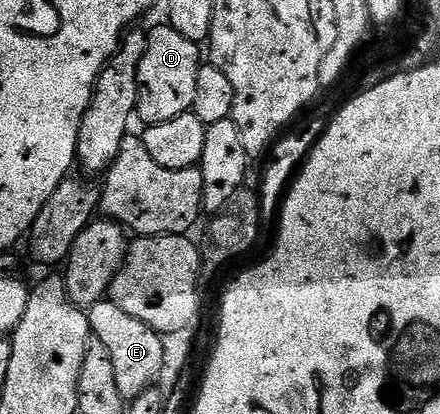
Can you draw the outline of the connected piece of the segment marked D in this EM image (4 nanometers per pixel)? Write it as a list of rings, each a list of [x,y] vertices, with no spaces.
[[[168,24],[150,29],[148,36],[147,52],[143,52],[143,60],[139,60],[136,117],[142,118],[145,126],[154,126],[192,111],[195,80],[203,65],[203,50],[198,43],[187,40],[187,36],[179,36],[179,32]]]

